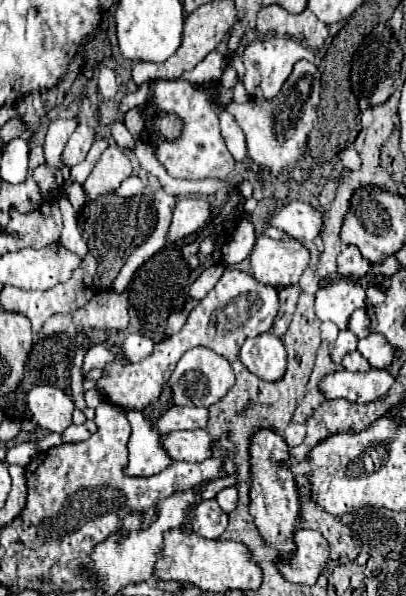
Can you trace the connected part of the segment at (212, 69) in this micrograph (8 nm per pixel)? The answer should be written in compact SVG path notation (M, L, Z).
M211 52L211 54L205 56L205 60L201 64L195 66L195 70L183 72L181 80L187 80L187 82L197 84L197 86L203 86L207 82L217 82L225 68L227 68L225 56L221 56L219 52Z

